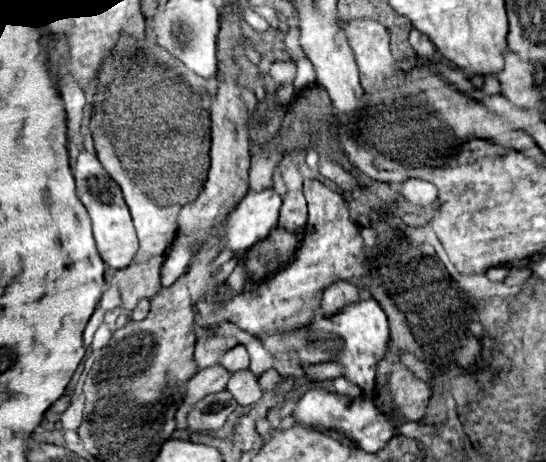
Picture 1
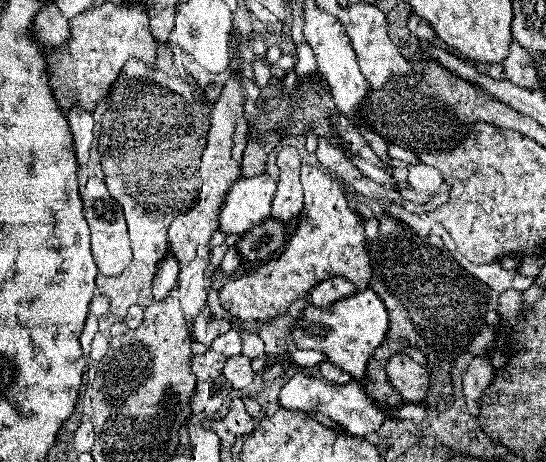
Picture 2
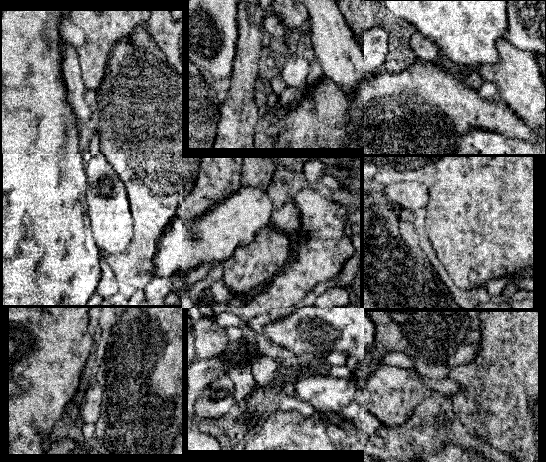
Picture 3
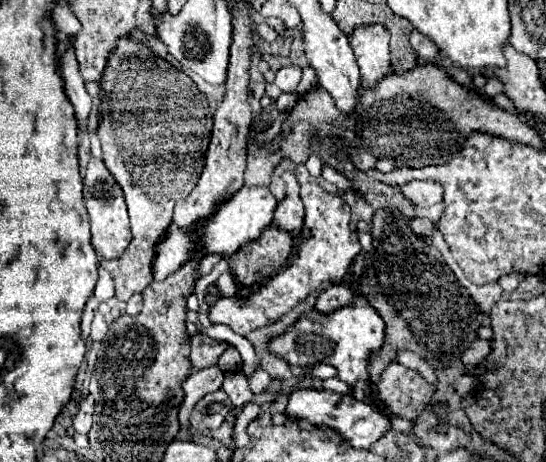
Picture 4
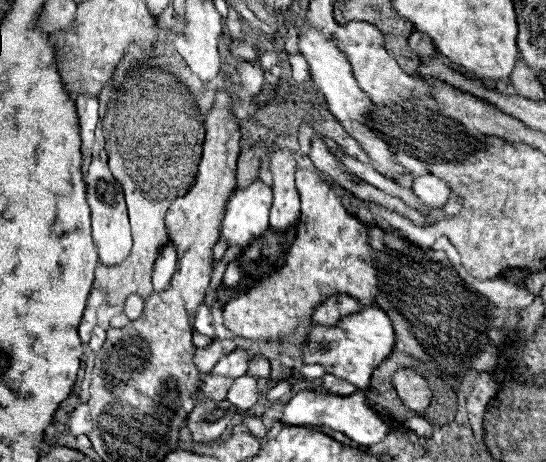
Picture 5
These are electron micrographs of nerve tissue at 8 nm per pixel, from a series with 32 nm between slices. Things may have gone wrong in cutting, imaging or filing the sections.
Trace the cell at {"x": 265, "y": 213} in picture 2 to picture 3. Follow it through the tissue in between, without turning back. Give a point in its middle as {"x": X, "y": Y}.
{"x": 210, "y": 239}

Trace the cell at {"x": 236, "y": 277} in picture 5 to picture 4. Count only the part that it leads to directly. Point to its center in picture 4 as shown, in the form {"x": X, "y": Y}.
{"x": 227, "y": 287}

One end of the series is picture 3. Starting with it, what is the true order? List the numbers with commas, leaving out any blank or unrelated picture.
3, 4, 1, 2, 5

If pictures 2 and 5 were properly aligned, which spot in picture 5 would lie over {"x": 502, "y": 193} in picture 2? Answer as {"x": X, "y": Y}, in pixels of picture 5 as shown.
{"x": 512, "y": 206}

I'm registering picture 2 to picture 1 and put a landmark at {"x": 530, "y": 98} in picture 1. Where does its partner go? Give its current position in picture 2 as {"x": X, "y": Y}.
{"x": 535, "y": 82}

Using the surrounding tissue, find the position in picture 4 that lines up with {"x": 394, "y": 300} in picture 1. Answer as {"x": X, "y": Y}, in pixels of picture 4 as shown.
{"x": 395, "y": 307}

